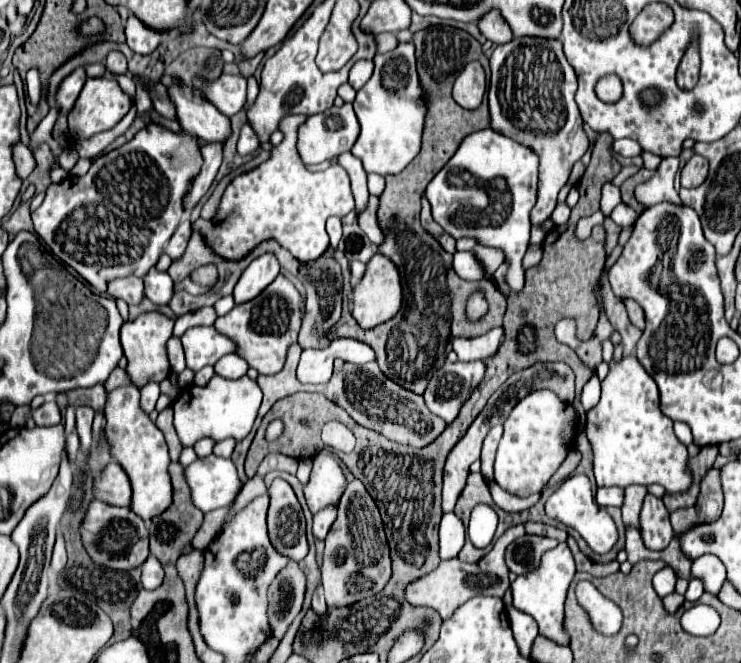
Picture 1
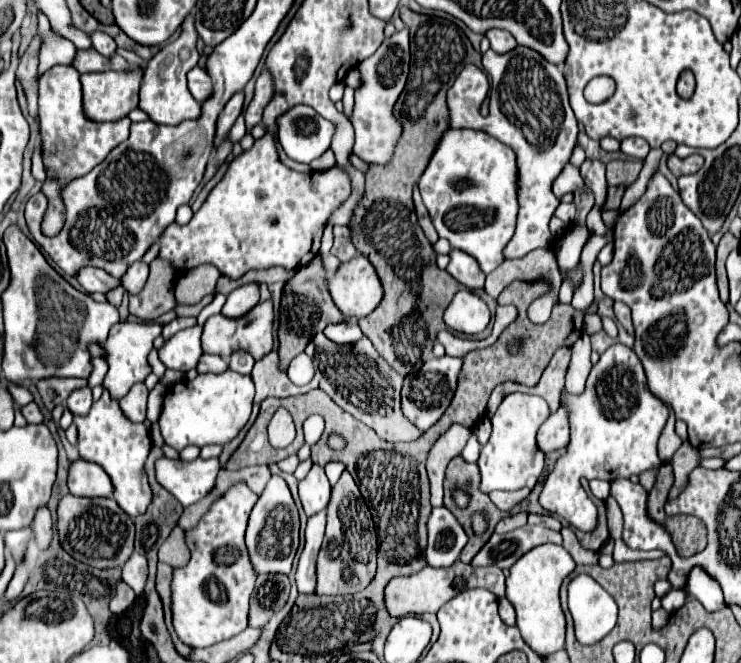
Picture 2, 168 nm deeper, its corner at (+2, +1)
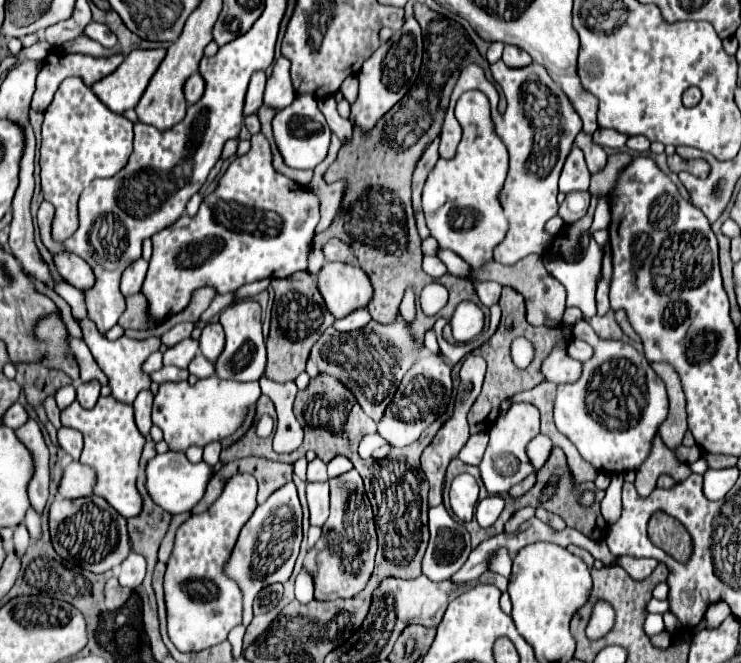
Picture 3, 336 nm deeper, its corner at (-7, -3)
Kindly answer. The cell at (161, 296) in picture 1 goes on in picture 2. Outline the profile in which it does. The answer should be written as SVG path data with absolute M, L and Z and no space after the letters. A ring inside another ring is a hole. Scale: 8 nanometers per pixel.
M136 261L128 265L120 283L128 295L134 295L134 293L140 293L146 279L148 279L148 265L144 261Z

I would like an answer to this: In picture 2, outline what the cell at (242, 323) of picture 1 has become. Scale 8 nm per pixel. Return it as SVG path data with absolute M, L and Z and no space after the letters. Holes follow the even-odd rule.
M264 301L258 303L248 315L230 321L224 315L214 315L204 323L204 333L202 333L202 351L210 353L210 355L218 355L222 359L228 359L228 353L232 353L232 349L248 349L248 353L252 353L254 359L260 359L264 353L272 351L274 345L274 337L276 337L276 315L272 311L272 301Z

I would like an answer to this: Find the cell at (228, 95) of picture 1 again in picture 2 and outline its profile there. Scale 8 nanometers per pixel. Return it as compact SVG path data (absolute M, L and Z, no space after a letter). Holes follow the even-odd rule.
M194 67L188 73L188 89L198 103L202 103L204 99L208 99L212 95L212 79L208 77L208 73L202 67Z

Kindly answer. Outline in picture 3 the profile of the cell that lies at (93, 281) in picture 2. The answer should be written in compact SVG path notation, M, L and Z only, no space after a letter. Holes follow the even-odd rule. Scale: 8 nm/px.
M57 253L57 255L53 255L53 259L59 269L59 275L65 277L69 285L83 289L83 291L93 287L93 281L95 281L93 269L89 269L89 265L81 257L77 257L73 253Z

